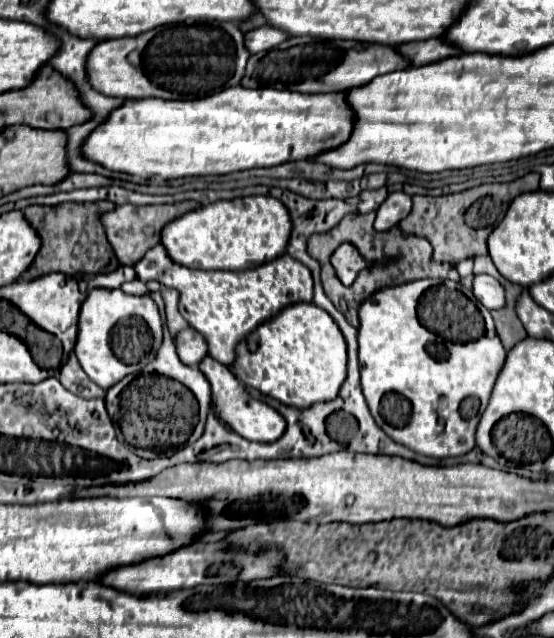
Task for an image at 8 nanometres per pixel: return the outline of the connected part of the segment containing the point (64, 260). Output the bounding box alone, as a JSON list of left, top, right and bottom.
[22,202,118,280]

